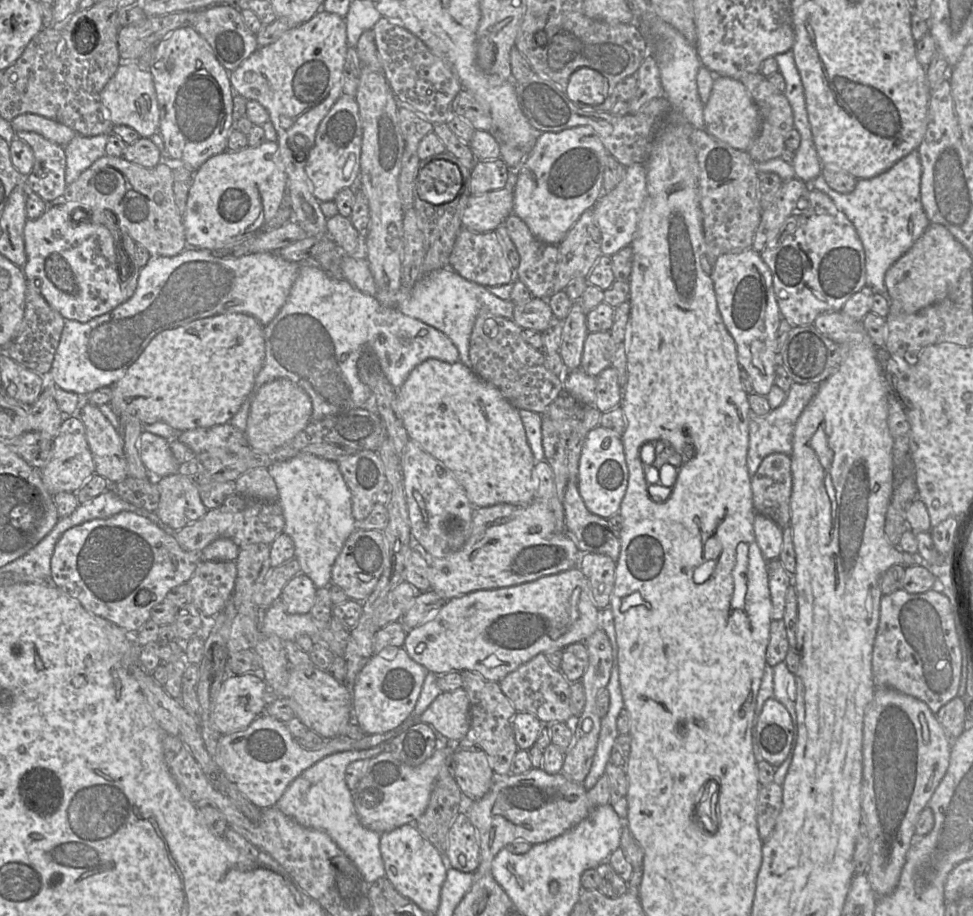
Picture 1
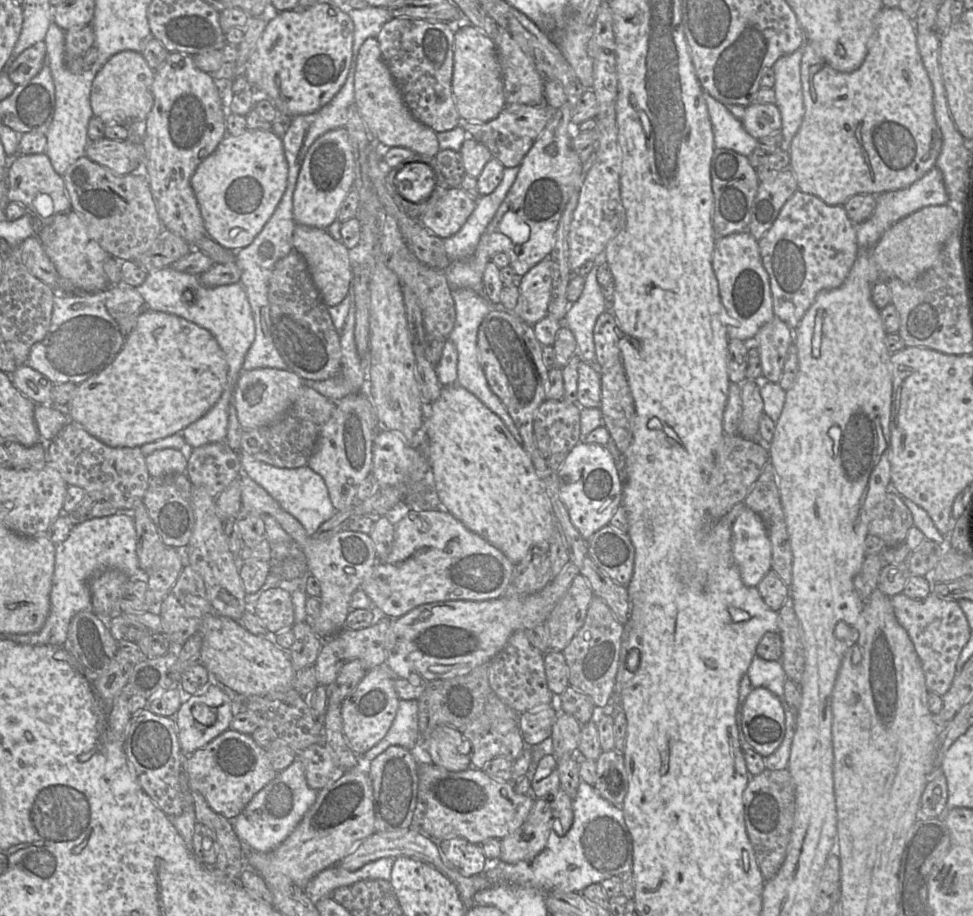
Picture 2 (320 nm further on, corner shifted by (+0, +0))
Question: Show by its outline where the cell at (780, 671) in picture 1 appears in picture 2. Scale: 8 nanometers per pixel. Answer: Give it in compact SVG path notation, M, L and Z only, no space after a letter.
M756 655L746 675L753 688L766 688L778 698L780 703L786 701L784 697L786 675L779 661L767 661Z

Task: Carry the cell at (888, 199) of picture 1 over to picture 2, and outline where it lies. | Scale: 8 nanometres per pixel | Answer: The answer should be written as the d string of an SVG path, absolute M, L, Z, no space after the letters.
M933 166L920 179L906 188L883 192L876 197L876 206L870 218L855 224L857 244L860 251L870 251L883 234L896 222L929 205L944 205L949 201L941 170Z

